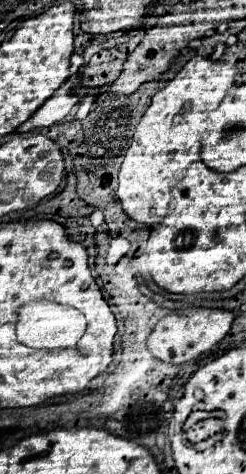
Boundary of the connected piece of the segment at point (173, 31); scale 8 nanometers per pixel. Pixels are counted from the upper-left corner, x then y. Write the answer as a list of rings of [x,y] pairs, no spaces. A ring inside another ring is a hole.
[[[188,23],[188,25],[168,25],[168,27],[152,29],[152,35],[148,37],[148,41],[152,39],[152,41],[154,41],[154,47],[152,47],[152,43],[148,43],[148,45],[150,45],[148,51],[140,51],[140,49],[146,49],[146,47],[142,47],[144,43],[140,43],[140,45],[128,55],[120,77],[118,77],[110,87],[104,87],[104,91],[106,91],[106,93],[112,93],[112,95],[132,95],[142,83],[154,81],[156,77],[160,77],[162,73],[166,73],[168,67],[172,65],[174,57],[178,57],[178,53],[188,47],[186,41],[204,37],[204,33],[210,31],[210,25],[216,25],[216,23]]]

